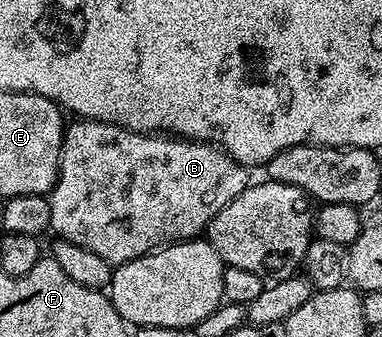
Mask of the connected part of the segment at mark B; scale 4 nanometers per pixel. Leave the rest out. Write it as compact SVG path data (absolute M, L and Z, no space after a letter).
M74 119L66 127L63 146L61 147L61 161L57 171L57 183L53 186L53 191L48 193L49 205L51 206L51 222L49 223L54 237L71 242L75 246L83 246L83 250L92 250L94 254L99 254L99 258L107 258L107 262L114 266L126 264L140 256L146 256L148 252L154 251L164 245L192 240L200 237L208 229L211 218L227 206L251 183L250 169L241 164L235 158L231 158L224 148L212 142L198 142L184 138L174 138L169 134L150 134L148 132L132 132L126 128L121 128L118 124L108 124L98 120Z

